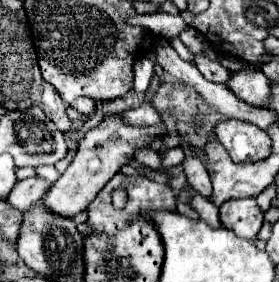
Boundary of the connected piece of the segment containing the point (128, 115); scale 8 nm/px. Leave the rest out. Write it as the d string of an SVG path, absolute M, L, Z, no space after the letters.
M154 75L152 83L150 83L150 89L146 91L146 103L142 103L138 109L128 109L124 113L118 113L118 117L126 123L126 125L140 125L140 127L152 127L152 125L160 125L162 127L162 133L164 137L168 137L168 129L166 125L162 123L160 115L154 111L154 107L150 105L150 99L152 99L152 93L158 89L158 77Z

